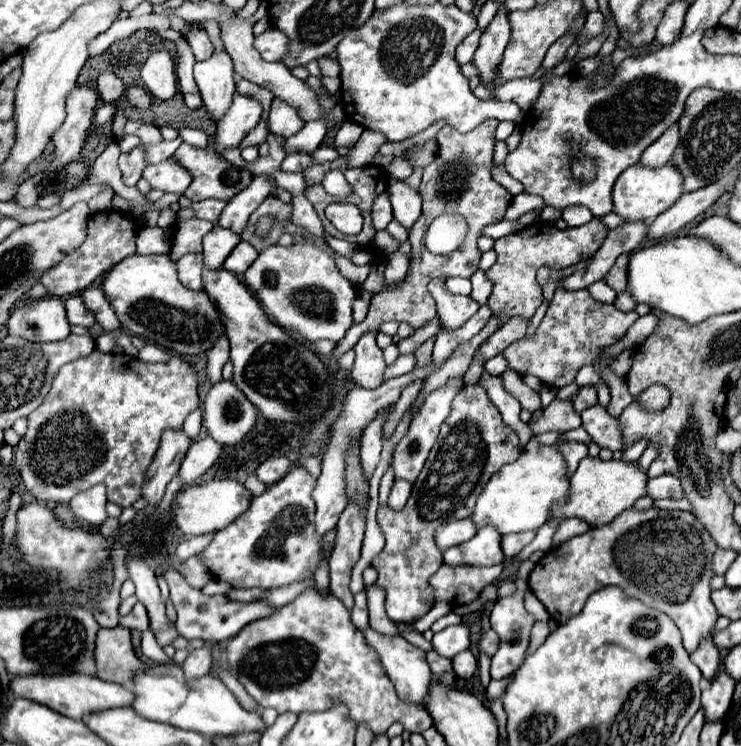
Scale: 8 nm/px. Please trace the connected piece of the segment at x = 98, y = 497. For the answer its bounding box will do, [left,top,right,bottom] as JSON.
[68,485,108,525]

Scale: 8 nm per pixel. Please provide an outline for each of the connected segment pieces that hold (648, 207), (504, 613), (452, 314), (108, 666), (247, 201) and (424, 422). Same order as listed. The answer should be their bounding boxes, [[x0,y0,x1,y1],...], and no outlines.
[[612,161,684,221],[490,579,536,679],[430,279,480,331],[94,625,140,685],[218,175,276,233],[392,377,462,483]]

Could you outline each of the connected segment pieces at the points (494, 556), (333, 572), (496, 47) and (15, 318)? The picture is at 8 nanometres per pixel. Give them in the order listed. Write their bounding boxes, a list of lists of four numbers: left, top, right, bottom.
[[446,527,504,565],[328,505,364,609],[474,9,510,95],[6,297,70,343]]

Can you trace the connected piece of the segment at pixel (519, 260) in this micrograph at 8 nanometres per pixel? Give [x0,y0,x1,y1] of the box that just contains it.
[486,217,608,327]

